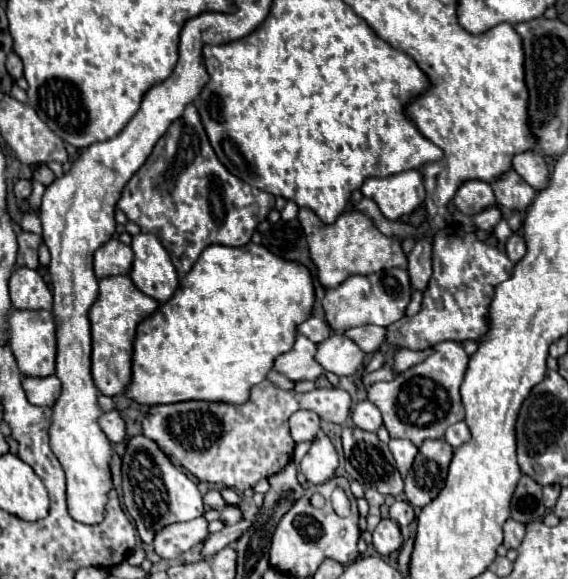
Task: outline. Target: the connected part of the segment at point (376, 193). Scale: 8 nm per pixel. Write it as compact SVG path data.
M402 171L390 177L370 177L362 185L364 197L376 201L390 221L410 215L426 197L420 171Z

